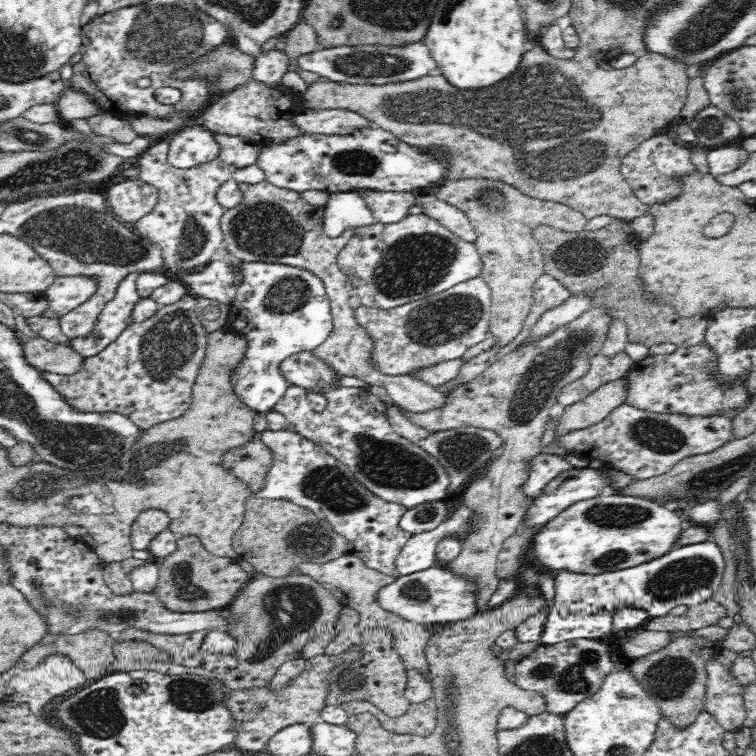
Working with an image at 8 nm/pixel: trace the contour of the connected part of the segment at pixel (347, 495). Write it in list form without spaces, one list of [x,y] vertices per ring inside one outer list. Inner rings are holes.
[[[286,427],[284,430],[264,430],[261,432],[262,442],[272,451],[272,466],[264,478],[262,490],[258,490],[254,497],[261,499],[286,499],[294,504],[312,510],[317,517],[324,518],[332,529],[344,536],[348,542],[348,553],[357,554],[368,567],[376,569],[381,573],[394,578],[401,574],[395,569],[395,562],[399,552],[404,548],[406,542],[413,536],[400,528],[399,520],[404,516],[408,508],[397,502],[386,502],[383,498],[376,496],[363,484],[360,484],[354,473],[334,456],[328,454],[324,448],[315,442],[302,437]]]

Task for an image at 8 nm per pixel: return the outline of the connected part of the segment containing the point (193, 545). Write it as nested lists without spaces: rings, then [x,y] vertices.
[[[196,536],[177,540],[176,550],[158,561],[160,574],[157,593],[170,611],[202,612],[226,608],[251,577],[237,559],[210,554]]]

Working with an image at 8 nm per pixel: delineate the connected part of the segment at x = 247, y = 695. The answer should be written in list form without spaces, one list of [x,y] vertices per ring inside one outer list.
[[[354,645],[345,653],[328,656],[326,653],[305,660],[304,670],[282,690],[272,690],[270,687],[247,687],[242,690],[229,690],[226,692],[226,705],[236,717],[240,730],[238,738],[232,748],[238,747],[246,754],[265,751],[269,741],[274,735],[286,726],[296,723],[314,725],[321,723],[320,710],[327,704],[324,703],[330,688],[330,674],[336,666],[347,662],[360,660],[360,645]]]

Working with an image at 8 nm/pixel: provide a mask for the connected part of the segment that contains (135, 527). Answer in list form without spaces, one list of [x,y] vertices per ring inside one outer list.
[[[160,509],[141,512],[131,526],[131,546],[133,550],[149,550],[151,541],[164,530],[170,530],[170,517]]]

